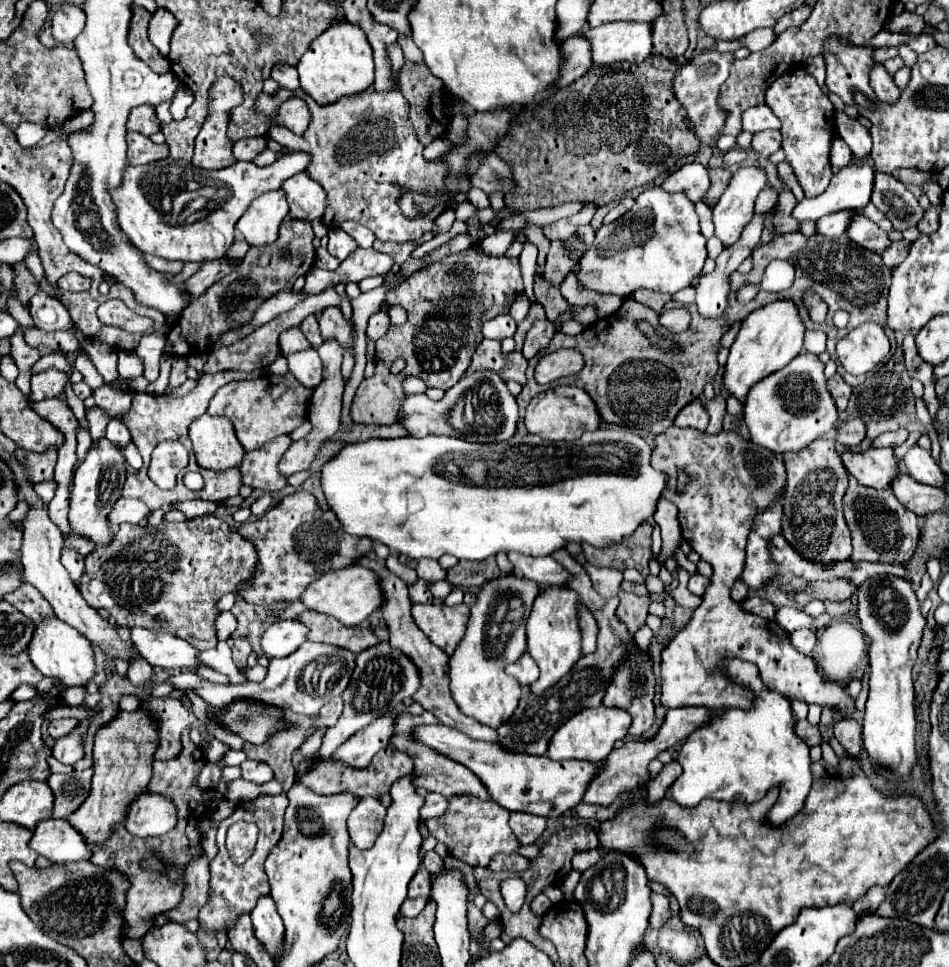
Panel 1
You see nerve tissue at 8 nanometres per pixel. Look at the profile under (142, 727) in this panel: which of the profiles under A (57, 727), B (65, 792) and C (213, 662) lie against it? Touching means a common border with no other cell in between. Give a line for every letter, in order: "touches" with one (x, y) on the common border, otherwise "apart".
A: apart
B: touches (86, 796)
C: apart

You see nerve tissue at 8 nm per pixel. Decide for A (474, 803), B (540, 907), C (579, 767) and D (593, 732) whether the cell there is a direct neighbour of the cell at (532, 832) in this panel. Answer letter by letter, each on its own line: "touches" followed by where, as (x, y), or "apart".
A: touches (512, 830)
B: apart
C: touches (530, 813)
D: apart

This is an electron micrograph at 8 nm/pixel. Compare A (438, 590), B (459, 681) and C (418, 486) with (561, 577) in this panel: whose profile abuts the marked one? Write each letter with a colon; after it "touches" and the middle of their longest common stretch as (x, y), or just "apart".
A: apart
B: touches (528, 578)
C: touches (529, 554)

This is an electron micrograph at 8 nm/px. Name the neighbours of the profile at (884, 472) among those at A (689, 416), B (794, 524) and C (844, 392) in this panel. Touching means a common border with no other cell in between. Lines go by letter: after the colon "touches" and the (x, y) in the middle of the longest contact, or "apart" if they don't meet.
A: apart
B: touches (842, 463)
C: apart

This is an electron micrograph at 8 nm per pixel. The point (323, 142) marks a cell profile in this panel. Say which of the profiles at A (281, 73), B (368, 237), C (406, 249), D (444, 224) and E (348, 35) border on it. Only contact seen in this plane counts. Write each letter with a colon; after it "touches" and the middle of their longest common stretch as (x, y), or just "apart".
A: touches (289, 89)
B: touches (360, 224)
C: touches (405, 241)
D: touches (435, 217)
E: touches (331, 103)

